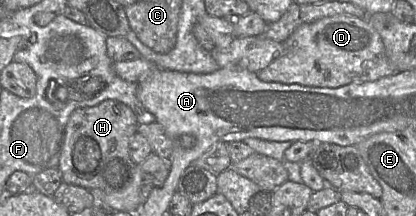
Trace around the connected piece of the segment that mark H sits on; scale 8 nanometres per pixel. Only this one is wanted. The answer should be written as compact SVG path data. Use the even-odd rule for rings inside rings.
M105 100L96 106L74 110L65 126L57 166L62 182L107 193L125 189L132 181L136 166L129 154L129 143L137 127L134 112L117 100Z

